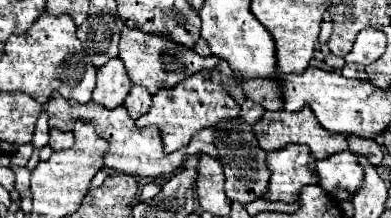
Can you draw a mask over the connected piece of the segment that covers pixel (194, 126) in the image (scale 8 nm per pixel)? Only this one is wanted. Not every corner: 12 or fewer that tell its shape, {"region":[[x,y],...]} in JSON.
{"region":[[209,71],[155,93],[137,122],[161,129],[165,153],[239,115]]}

